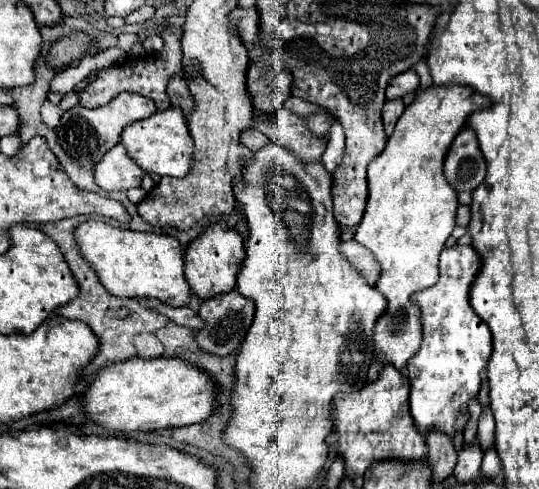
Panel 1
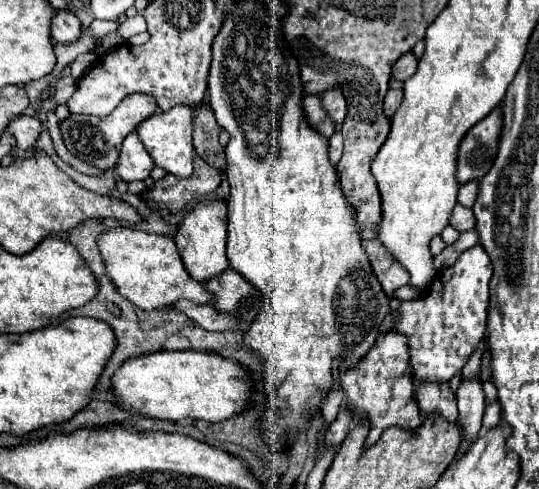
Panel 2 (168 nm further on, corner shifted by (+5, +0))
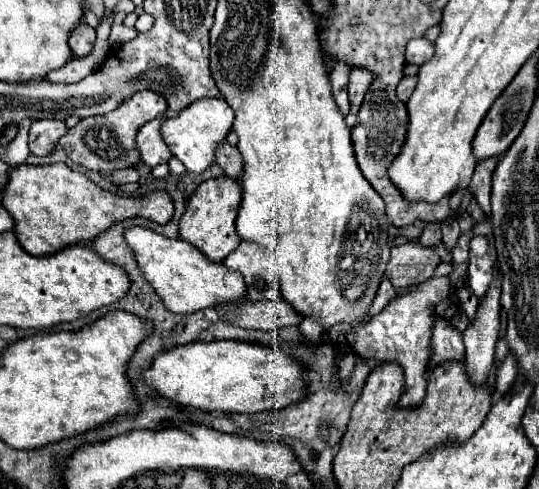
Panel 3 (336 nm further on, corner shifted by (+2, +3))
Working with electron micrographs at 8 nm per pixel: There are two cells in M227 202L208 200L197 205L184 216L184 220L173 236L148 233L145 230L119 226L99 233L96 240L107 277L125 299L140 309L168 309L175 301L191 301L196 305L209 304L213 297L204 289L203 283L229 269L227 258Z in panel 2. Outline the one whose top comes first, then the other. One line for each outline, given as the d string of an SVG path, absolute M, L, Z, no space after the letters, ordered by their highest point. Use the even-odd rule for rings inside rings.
M208 200L197 205L184 216L184 220L173 235L178 253L188 275L198 283L206 283L229 269L227 258L227 202Z
M119 226L99 233L96 240L107 277L125 299L140 309L168 309L175 301L209 304L213 297L202 283L190 278L178 253L173 236Z

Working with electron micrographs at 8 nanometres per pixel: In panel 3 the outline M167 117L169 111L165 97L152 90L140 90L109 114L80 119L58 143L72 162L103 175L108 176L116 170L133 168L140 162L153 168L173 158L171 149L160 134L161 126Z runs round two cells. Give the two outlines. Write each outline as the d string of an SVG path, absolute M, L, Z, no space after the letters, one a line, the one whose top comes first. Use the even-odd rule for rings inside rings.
M140 90L128 98L119 108L109 114L88 116L80 119L74 128L59 139L72 162L87 170L94 170L107 175L116 170L133 168L142 162L139 148L136 147L136 135L140 126L169 114L168 104L162 94L152 90Z
M169 114L155 118L146 125L140 126L136 135L136 147L139 148L142 164L156 167L158 164L165 164L173 158L173 153L160 134L161 126L167 120Z

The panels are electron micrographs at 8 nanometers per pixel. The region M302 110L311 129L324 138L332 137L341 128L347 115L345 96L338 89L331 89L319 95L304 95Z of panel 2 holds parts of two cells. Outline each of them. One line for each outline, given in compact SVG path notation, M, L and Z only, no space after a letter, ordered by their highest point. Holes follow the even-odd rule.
M331 89L320 94L321 105L325 113L331 117L336 129L341 128L342 122L347 115L347 103L345 96L338 89Z
M304 95L302 110L311 129L315 129L324 138L332 137L336 126L331 120L331 117L322 108L321 97L319 95Z

